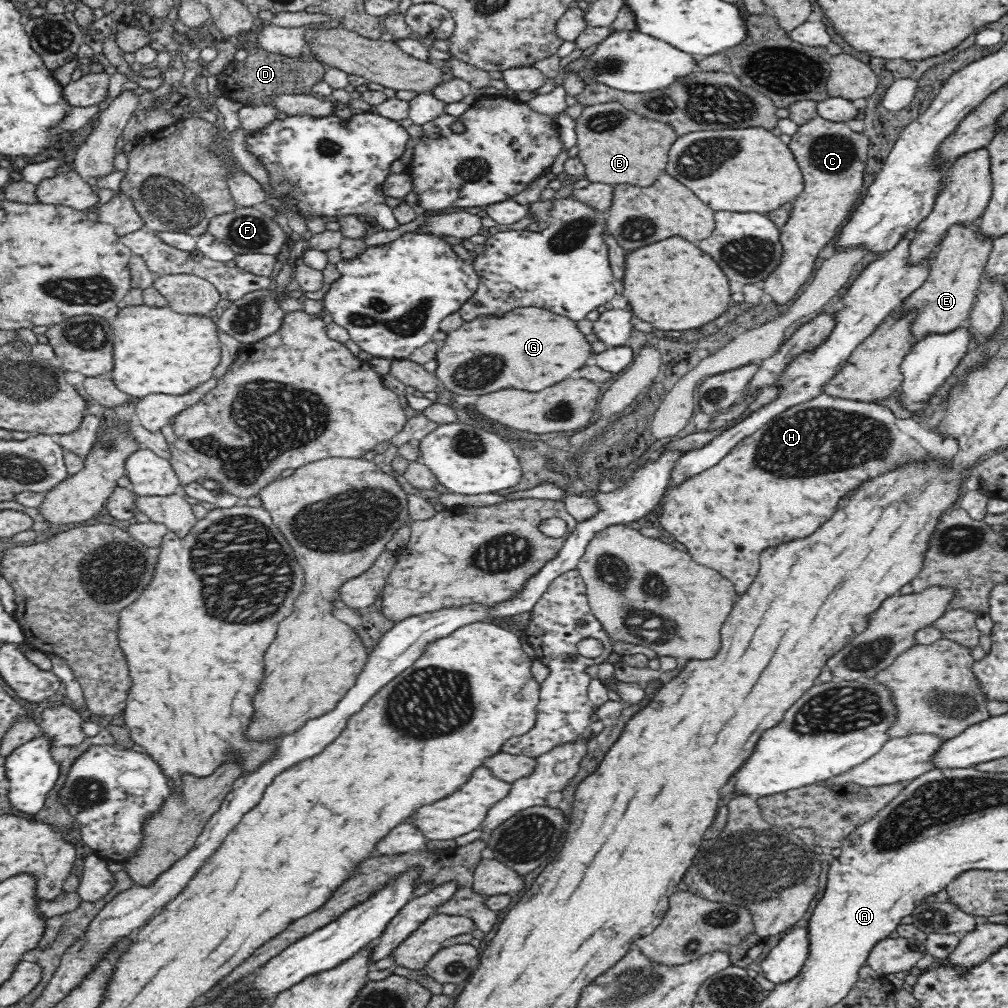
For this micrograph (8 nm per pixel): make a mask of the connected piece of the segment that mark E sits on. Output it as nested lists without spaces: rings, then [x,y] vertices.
[[[979,219],[972,220],[970,224],[958,222],[948,228],[934,252],[926,282],[905,298],[904,309],[919,312],[911,324],[913,340],[916,342],[924,338],[928,332],[946,334],[967,323],[975,303],[977,288],[985,274],[994,240],[979,232],[978,222]]]

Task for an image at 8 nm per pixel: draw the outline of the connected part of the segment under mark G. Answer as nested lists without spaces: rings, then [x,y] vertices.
[[[529,306],[509,310],[499,317],[482,315],[470,322],[463,322],[460,328],[449,332],[435,356],[435,375],[446,390],[462,396],[480,396],[504,388],[538,392],[568,378],[574,370],[591,363],[593,357],[592,345],[586,341],[586,335],[578,330],[574,321],[556,316],[545,308]]]

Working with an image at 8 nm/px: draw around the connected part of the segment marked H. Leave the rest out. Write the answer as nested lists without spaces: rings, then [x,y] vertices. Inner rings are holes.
[[[822,393],[769,420],[760,430],[741,440],[718,464],[694,474],[678,487],[668,486],[660,504],[663,508],[657,527],[681,542],[694,561],[731,580],[740,595],[755,579],[759,558],[766,548],[810,536],[820,524],[832,518],[838,500],[856,486],[906,460],[928,458],[928,452],[914,440],[898,429],[896,417],[888,408]]]

